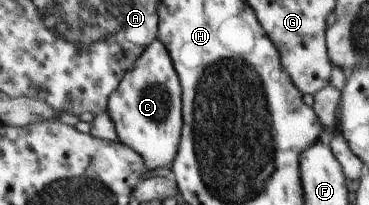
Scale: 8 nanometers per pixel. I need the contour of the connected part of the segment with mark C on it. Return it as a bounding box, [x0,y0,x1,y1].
[107,38,183,171]

